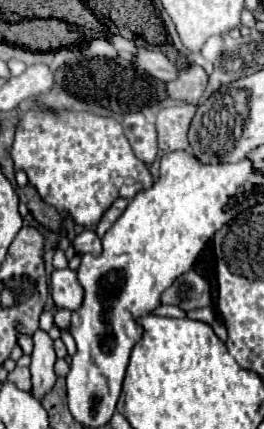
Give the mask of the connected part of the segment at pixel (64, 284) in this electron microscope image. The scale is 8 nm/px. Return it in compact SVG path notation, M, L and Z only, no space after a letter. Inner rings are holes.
M54 269L50 275L52 299L58 309L78 309L84 299L84 289L72 269Z

